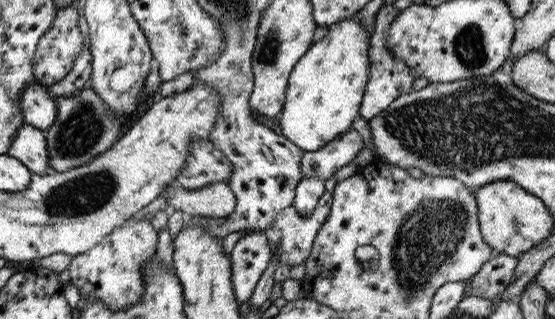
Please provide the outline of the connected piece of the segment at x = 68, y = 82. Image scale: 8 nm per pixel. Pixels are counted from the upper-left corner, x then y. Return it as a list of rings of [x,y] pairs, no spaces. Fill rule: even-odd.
[[[83,46],[73,62],[69,73],[59,82],[46,86],[49,97],[55,101],[59,96],[70,96],[88,84],[91,73],[90,49]]]

